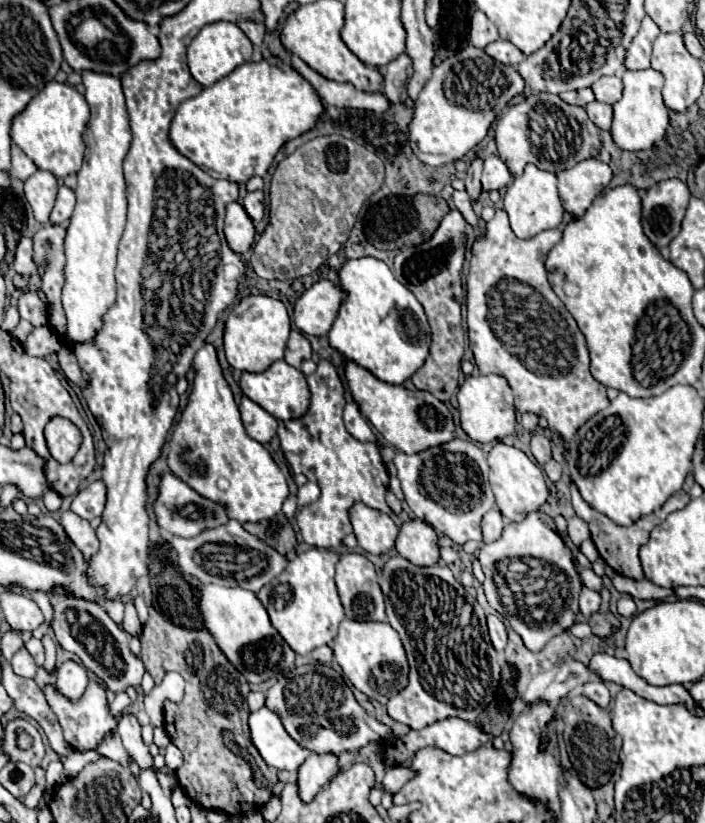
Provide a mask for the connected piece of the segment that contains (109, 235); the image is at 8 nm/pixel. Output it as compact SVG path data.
M83 72L83 86L85 86L85 98L91 108L91 118L87 122L87 132L91 132L95 146L91 146L91 140L85 140L89 148L85 148L83 166L79 170L79 186L75 190L77 194L77 206L71 216L71 224L67 228L65 238L65 288L63 288L63 308L67 314L67 336L73 342L91 342L95 332L101 328L101 316L107 312L109 306L115 302L115 256L117 256L117 244L125 228L125 214L127 214L127 200L125 200L125 180L123 180L123 158L129 150L131 142L131 128L125 108L125 98L121 90L121 80L109 74L95 74L95 72Z

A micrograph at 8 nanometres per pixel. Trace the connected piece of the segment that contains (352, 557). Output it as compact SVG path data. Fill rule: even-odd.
M347 552L341 556L341 560L337 562L337 590L341 596L341 604L345 608L345 616L349 620L359 620L359 622L385 622L385 600L383 600L383 592L377 584L377 574L375 574L375 566L361 554L355 552Z

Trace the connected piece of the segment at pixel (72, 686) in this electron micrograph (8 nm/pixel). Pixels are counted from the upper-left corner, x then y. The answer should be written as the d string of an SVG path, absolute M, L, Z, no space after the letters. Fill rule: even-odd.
M65 662L61 668L57 668L57 684L55 688L59 688L59 694L67 696L69 700L79 700L79 696L83 696L85 688L87 688L87 668L75 662Z

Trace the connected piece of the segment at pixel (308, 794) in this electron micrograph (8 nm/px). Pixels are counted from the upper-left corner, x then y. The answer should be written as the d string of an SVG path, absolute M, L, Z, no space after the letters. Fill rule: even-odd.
M311 754L297 772L297 792L299 798L309 804L315 794L325 786L335 774L339 772L337 768L337 756L335 754Z

